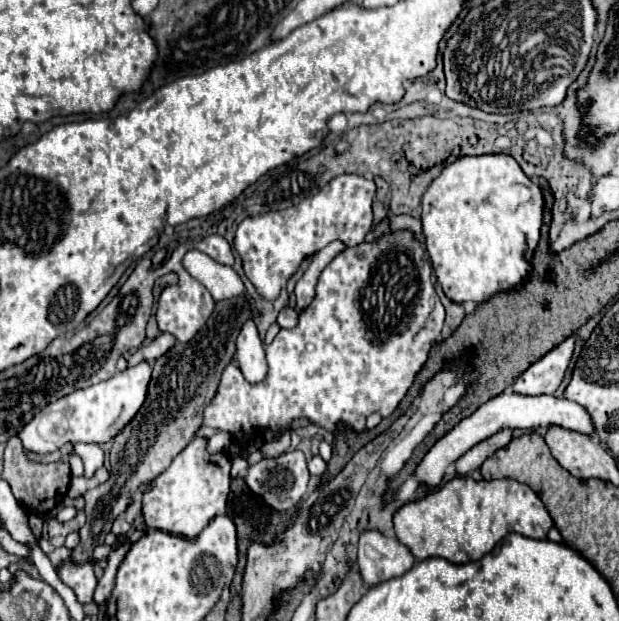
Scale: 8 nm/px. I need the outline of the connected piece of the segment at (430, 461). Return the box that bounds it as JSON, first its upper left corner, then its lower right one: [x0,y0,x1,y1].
[415,389,595,487]

